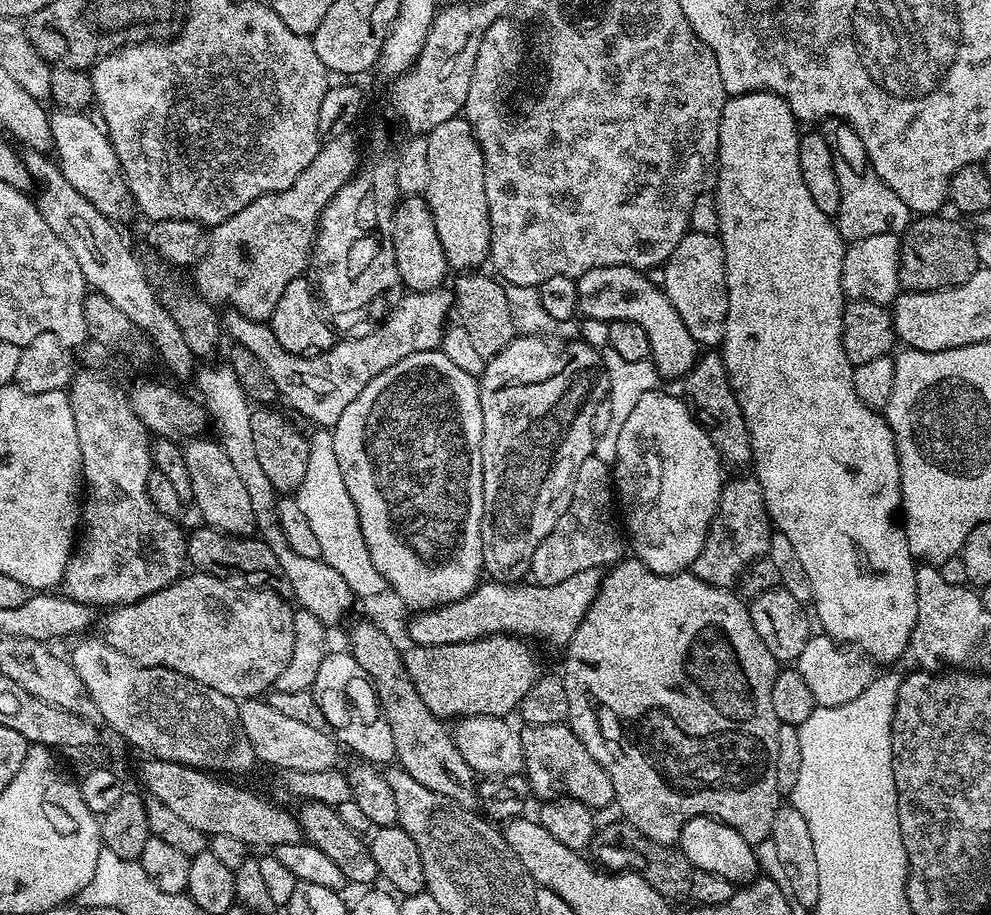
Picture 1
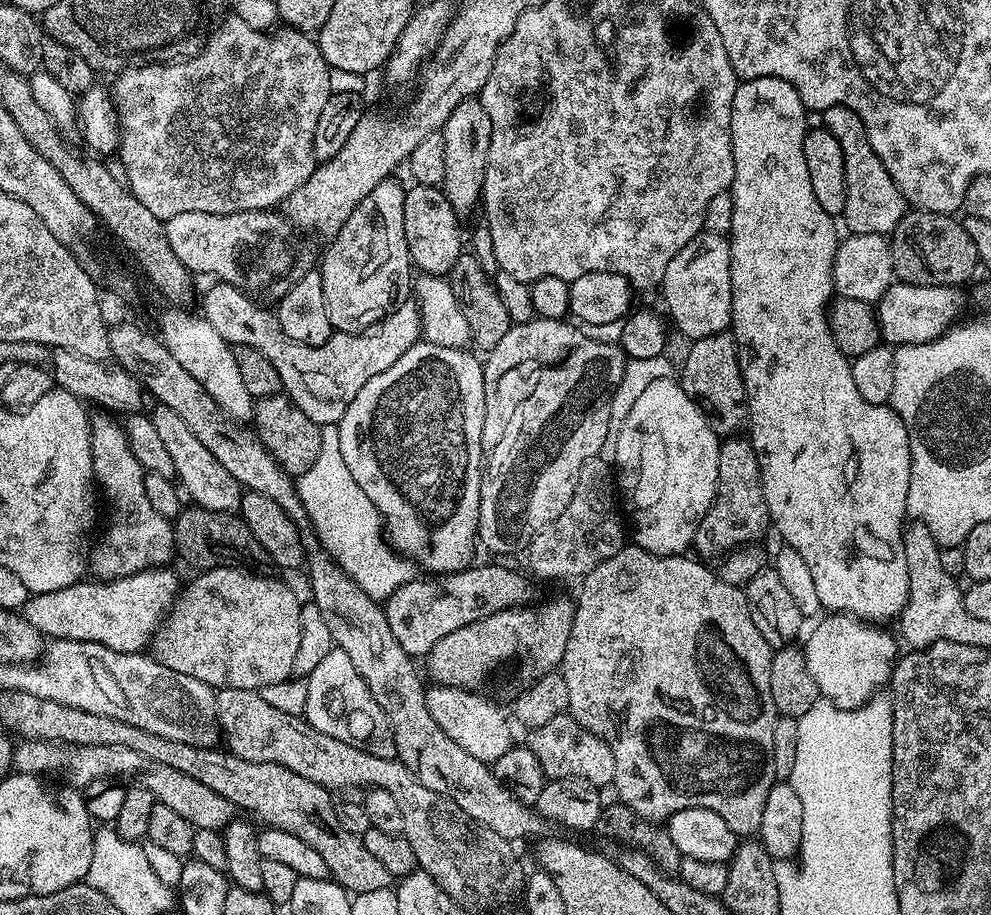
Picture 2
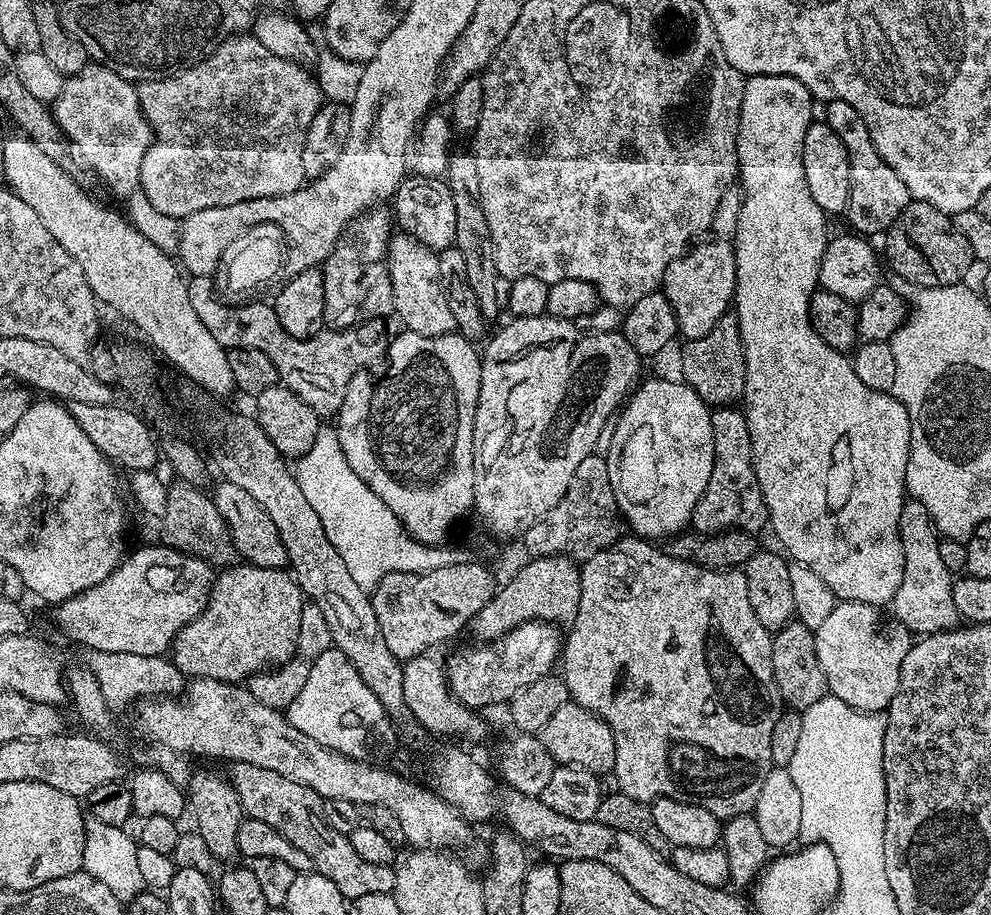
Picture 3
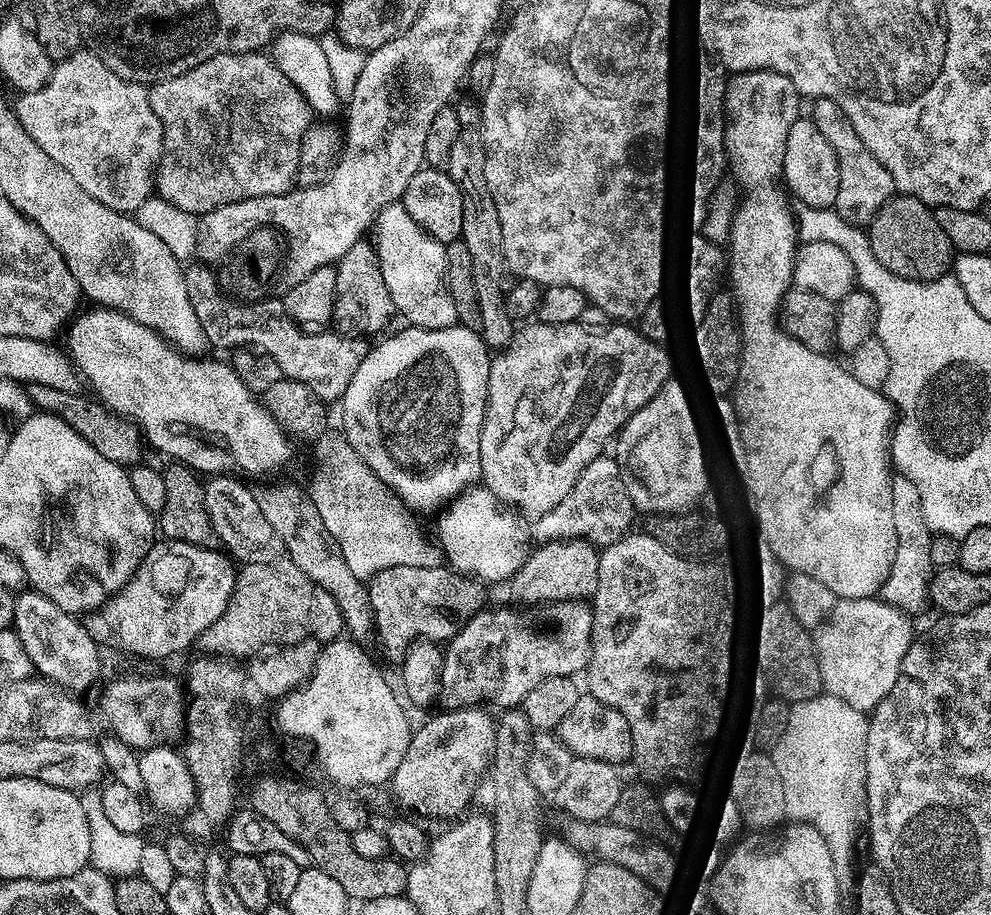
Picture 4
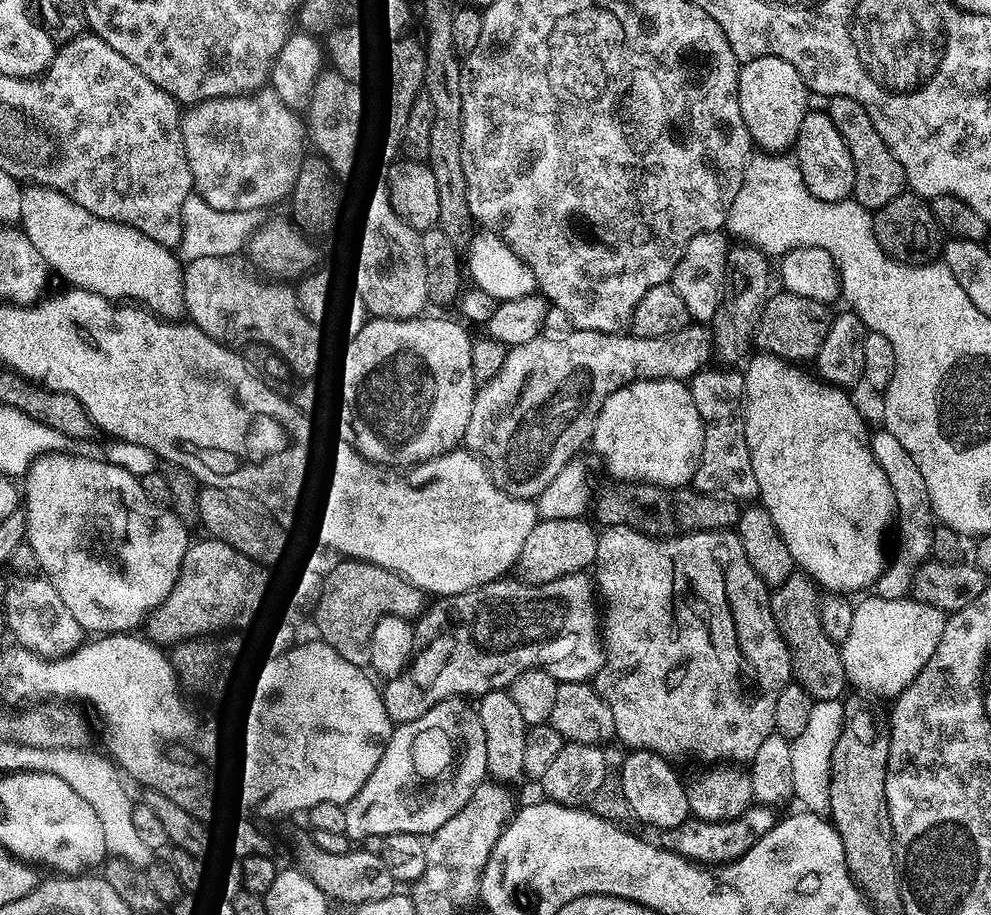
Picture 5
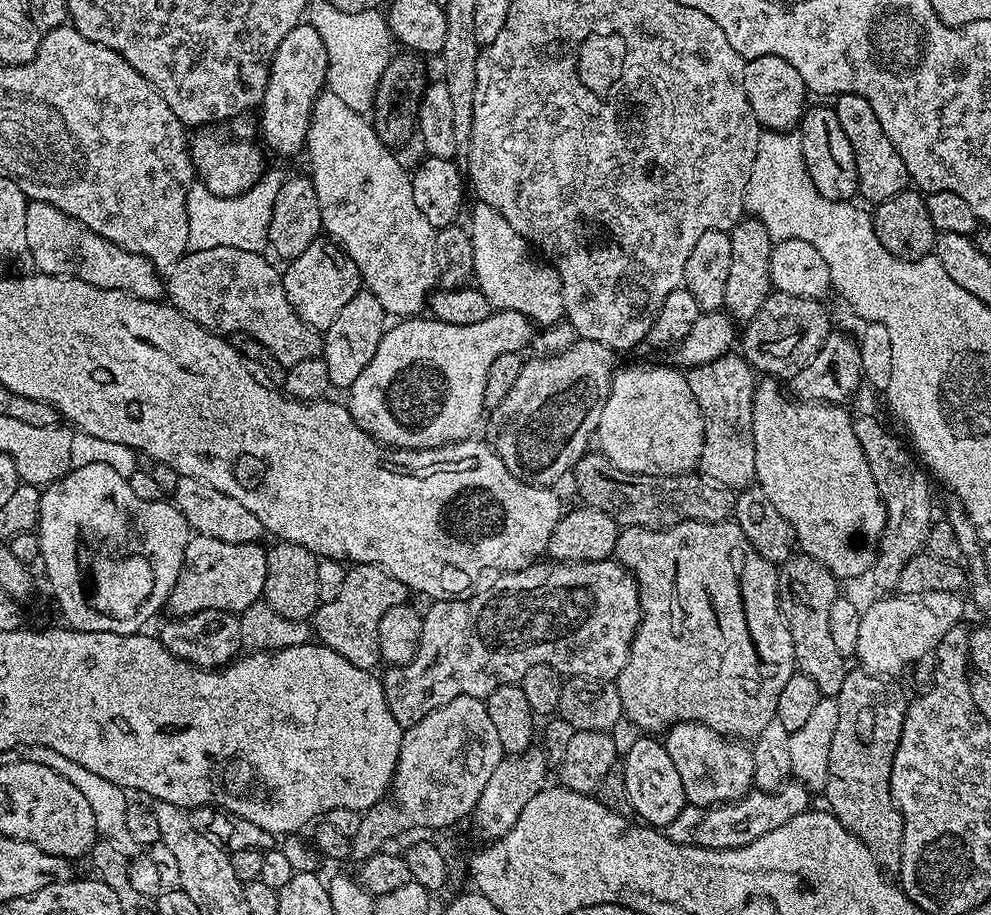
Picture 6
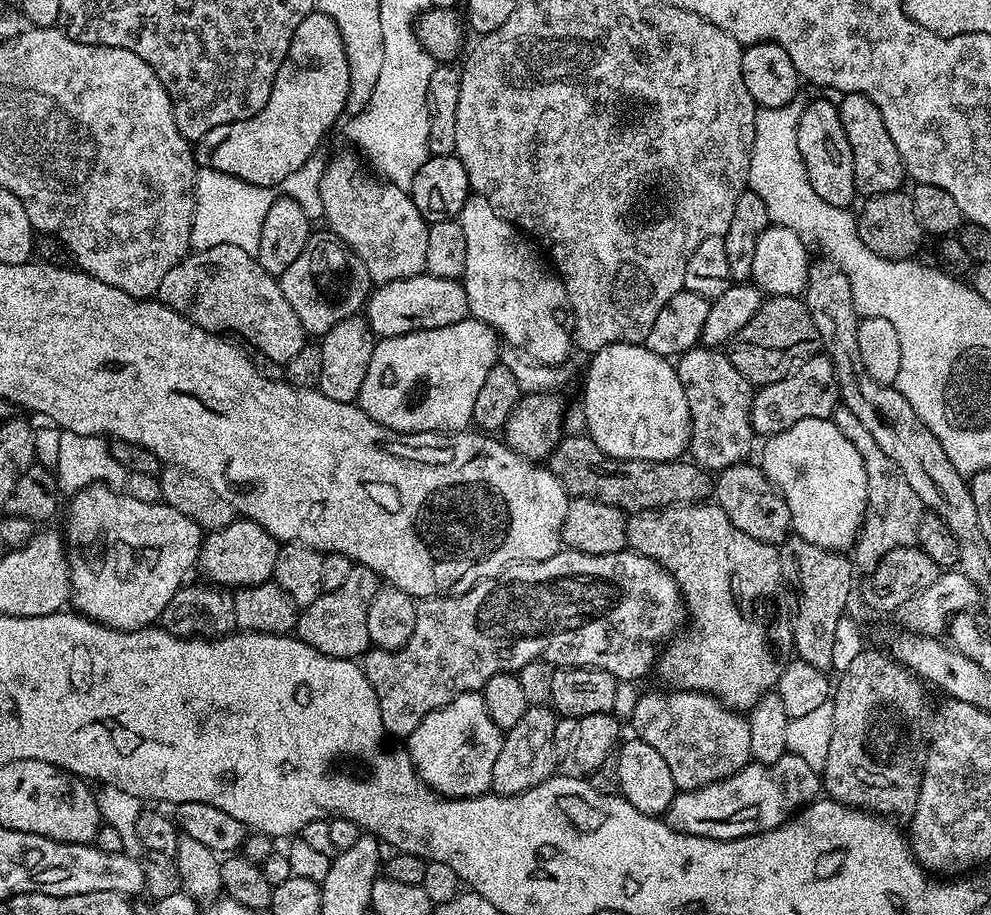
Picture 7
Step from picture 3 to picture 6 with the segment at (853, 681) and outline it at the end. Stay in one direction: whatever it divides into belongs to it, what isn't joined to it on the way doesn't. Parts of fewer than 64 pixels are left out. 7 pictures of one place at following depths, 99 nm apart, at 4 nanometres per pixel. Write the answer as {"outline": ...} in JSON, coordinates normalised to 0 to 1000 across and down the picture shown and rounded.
{"outline":[[[935,647],[934,649],[930,649],[929,651],[910,651],[907,649],[896,649],[891,654],[884,654],[888,656],[884,656],[880,661],[875,666],[874,663],[868,670],[868,683],[866,684],[866,702],[865,708],[863,713],[863,720],[868,720],[867,729],[871,731],[871,733],[879,734],[882,739],[891,739],[893,741],[904,741],[904,738],[907,737],[911,730],[916,730],[919,728],[923,721],[928,721],[932,716],[943,714],[945,707],[947,706],[947,702],[951,697],[951,693],[955,693],[955,689],[959,689],[960,686],[966,685],[970,681],[969,678],[973,673],[973,660],[975,664],[975,656],[972,650],[966,649],[964,647]]]}

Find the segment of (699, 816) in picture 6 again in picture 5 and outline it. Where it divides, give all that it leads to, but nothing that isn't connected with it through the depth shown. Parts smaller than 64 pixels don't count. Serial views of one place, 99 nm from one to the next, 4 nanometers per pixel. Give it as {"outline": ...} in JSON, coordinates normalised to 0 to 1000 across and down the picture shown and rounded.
{"outline":[[[759,881],[754,887],[747,891],[744,896],[730,896],[716,898],[695,894],[688,903],[671,905],[665,910],[665,926],[673,931],[684,933],[688,938],[697,940],[707,946],[726,946],[744,940],[761,921],[761,916],[775,908],[783,902],[785,892],[778,882]]]}

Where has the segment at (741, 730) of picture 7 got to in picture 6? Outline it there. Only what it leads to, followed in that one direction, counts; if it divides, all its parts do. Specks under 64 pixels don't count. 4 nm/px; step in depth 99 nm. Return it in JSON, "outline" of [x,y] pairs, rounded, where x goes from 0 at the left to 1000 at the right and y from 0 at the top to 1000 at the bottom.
{"outline":[[[697,787],[679,791],[669,801],[668,812],[688,849],[691,875],[709,875],[714,881],[733,879],[750,874],[760,864],[761,824],[752,810],[732,804],[730,800],[723,800],[716,793]]]}

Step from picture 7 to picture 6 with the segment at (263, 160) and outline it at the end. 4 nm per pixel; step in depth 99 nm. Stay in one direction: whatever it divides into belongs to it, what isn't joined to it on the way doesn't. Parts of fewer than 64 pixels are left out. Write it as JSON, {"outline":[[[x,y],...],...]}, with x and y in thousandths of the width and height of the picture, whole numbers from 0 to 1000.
{"outline":[[[305,24],[285,42],[285,50],[276,59],[276,68],[270,86],[270,97],[262,127],[262,140],[266,143],[265,156],[283,170],[306,167],[315,132],[315,117],[331,90],[331,60],[329,46],[316,26]]]}

